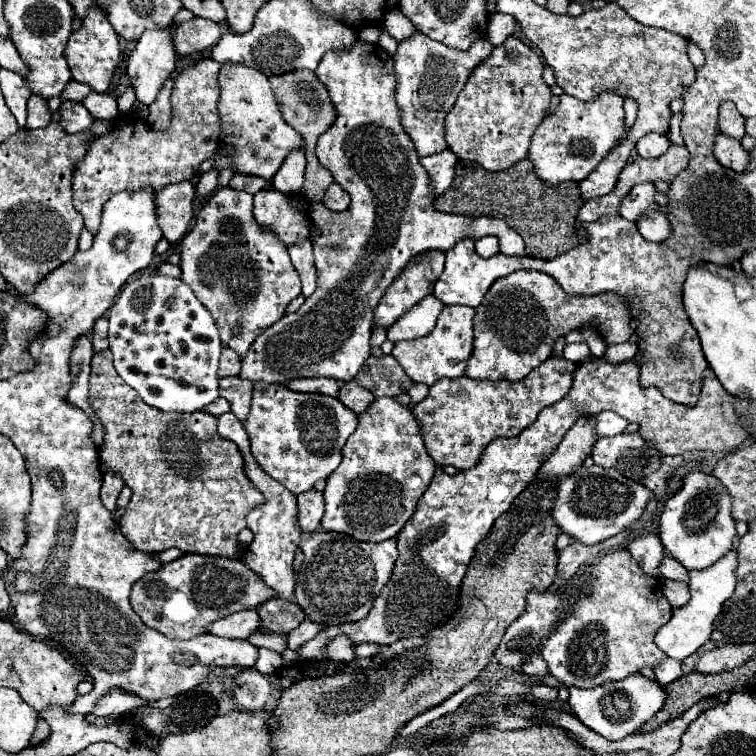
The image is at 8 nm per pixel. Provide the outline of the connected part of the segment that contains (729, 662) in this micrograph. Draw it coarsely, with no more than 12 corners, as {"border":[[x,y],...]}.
{"border":[[730,644],[704,652],[700,674],[720,674],[742,666],[752,644]]}

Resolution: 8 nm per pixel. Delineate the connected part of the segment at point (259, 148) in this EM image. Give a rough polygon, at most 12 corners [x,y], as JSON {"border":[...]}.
{"border":[[222,64],[214,168],[270,180],[302,138],[268,76]]}

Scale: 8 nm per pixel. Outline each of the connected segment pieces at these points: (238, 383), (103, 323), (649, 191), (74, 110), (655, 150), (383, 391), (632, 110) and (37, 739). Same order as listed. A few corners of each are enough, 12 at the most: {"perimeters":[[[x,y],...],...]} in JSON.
{"perimeters":[[[220,378],[220,396],[230,400],[232,412],[244,422],[252,382]],[[98,318],[92,330],[94,352],[108,350],[108,318]],[[648,182],[636,184],[620,204],[620,216],[638,216],[656,208],[656,188]],[[62,102],[60,126],[88,134],[96,122],[83,105]],[[648,132],[636,142],[642,158],[656,158],[668,150],[668,138]],[[372,356],[354,378],[378,396],[408,392],[412,380],[392,356]],[[632,98],[624,101],[625,126],[630,129],[636,120],[638,104]],[[38,720],[36,732],[32,734],[32,744],[38,746],[48,738],[48,722]]]}

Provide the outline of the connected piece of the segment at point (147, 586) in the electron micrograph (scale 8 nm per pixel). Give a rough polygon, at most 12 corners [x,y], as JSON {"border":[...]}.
{"border":[[184,554],[132,586],[168,638],[272,596],[240,560]]}

